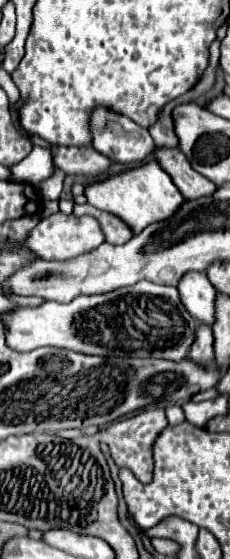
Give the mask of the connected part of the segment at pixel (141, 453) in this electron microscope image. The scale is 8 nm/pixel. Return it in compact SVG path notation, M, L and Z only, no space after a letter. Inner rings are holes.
M147 408L135 416L129 418L121 418L115 420L109 426L103 426L97 430L95 438L99 442L105 442L109 446L111 458L115 460L117 466L125 466L131 468L133 474L137 476L139 482L149 484L153 478L153 460L151 460L151 444L155 442L155 436L159 436L159 430L163 430L167 426L167 418L165 418L165 410L163 408Z

